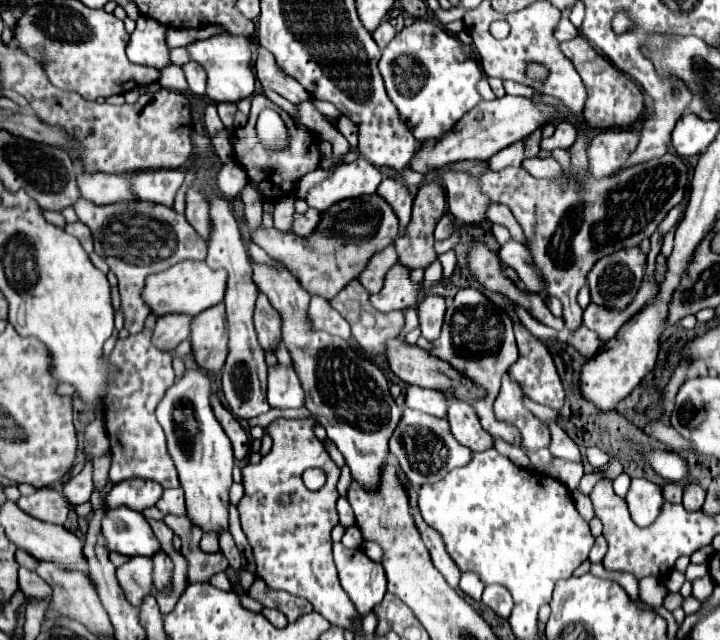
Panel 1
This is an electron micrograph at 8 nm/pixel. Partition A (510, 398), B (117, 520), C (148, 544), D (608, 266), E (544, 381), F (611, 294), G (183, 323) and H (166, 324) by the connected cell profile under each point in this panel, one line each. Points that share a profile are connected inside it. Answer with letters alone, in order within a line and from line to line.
A
B C
D F
E
G H

